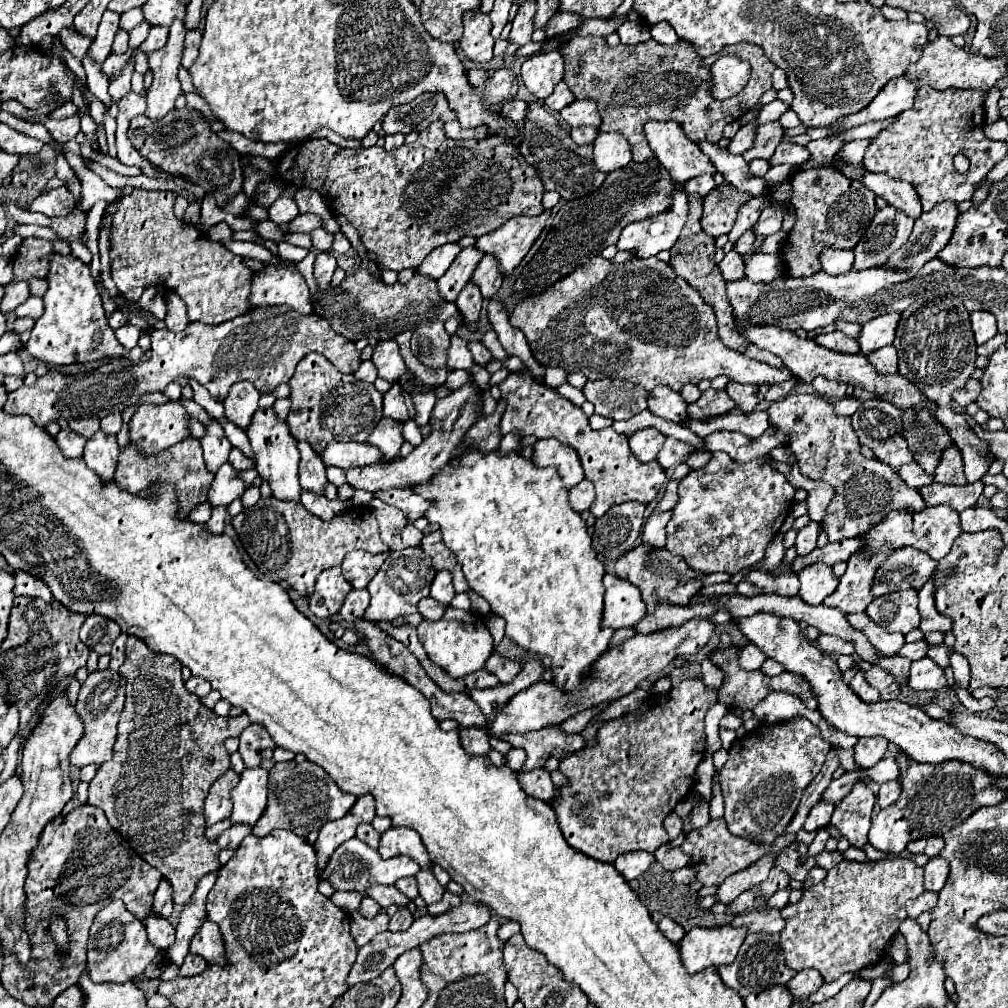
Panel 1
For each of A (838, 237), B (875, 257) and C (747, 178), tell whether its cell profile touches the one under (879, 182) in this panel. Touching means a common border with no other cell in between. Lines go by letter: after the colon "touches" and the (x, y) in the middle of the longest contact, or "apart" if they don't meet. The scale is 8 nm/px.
A: touches (868, 188)
B: touches (901, 210)
C: apart

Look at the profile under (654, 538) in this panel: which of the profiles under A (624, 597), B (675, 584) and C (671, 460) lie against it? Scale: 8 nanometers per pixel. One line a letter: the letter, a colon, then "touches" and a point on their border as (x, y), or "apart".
A: apart
B: touches (652, 546)
C: apart

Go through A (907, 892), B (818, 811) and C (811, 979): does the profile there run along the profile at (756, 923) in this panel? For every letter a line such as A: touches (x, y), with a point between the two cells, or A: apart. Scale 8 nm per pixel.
A: touches (784, 919)
B: apart
C: apart

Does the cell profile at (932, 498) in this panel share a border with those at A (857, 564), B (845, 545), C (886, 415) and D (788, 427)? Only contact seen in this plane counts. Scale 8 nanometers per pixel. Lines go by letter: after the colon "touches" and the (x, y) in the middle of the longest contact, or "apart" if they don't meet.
A: touches (946, 505)
B: apart
C: apart
D: touches (921, 497)

